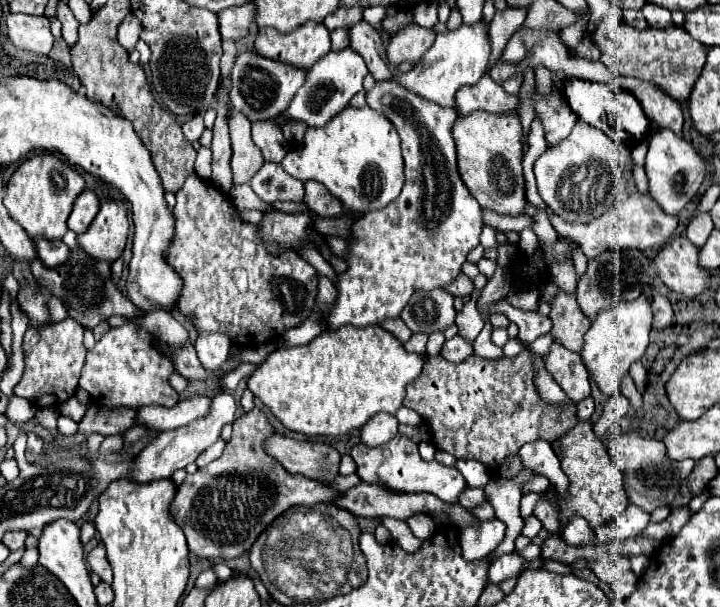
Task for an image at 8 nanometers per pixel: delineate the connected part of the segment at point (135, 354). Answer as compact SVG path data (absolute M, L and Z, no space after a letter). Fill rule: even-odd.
M123 324L111 328L103 338L87 352L87 362L83 366L79 388L91 394L91 402L99 406L123 406L123 408L141 408L149 404L173 408L177 404L177 392L169 384L169 374L173 372L171 360L155 348L155 336L137 326Z

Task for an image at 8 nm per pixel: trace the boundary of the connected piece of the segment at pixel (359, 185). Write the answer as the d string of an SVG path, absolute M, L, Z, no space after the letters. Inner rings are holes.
M347 106L321 128L309 128L303 144L289 150L281 162L283 170L305 182L321 182L347 212L373 212L393 202L403 188L403 156L399 134L379 112Z

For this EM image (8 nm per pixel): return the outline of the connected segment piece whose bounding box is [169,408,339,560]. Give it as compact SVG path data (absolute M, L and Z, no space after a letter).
M253 408L233 422L233 436L223 456L195 474L189 474L177 488L169 514L181 526L189 552L207 560L229 560L247 552L257 536L287 508L315 506L339 496L335 490L309 480L301 474L289 474L279 462L263 452L263 442L273 434L267 418Z

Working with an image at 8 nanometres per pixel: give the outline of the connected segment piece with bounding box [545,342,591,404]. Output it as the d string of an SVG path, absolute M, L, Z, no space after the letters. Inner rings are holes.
M555 342L545 356L545 366L549 366L549 374L557 378L561 390L565 390L565 394L569 394L575 404L591 396L589 374L577 352L571 352Z

